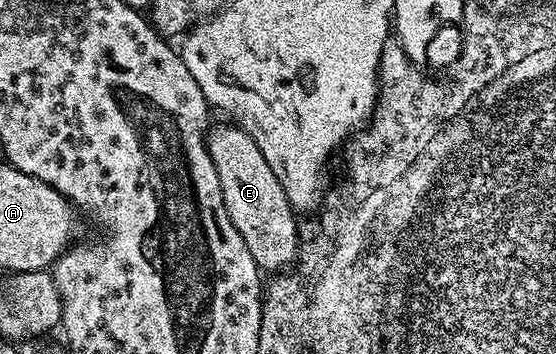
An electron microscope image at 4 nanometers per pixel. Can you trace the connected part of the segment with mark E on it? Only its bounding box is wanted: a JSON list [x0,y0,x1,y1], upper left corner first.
[206,125,300,271]

